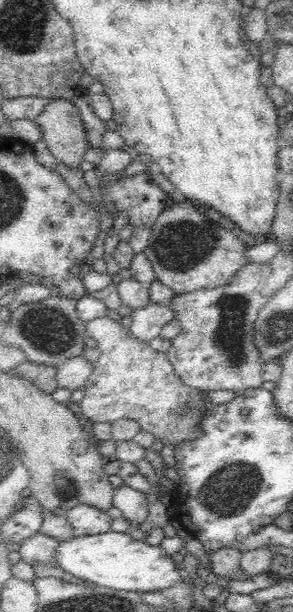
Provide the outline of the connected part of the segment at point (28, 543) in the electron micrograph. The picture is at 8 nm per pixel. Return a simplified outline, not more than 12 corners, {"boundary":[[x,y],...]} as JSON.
{"boundary":[[36,533],[20,545],[21,561],[58,567],[59,541]]}

